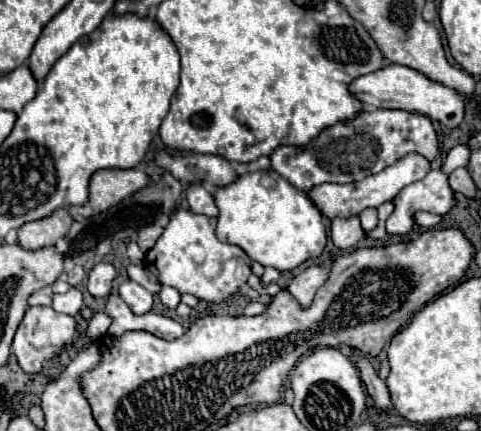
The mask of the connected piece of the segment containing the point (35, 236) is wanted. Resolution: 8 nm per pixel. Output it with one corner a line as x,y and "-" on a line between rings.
65,207
55,209
55,213
51,213
51,217
43,217
39,221
21,225
17,229
19,245
23,249
41,249
41,247
55,245
57,239
67,235
71,223
73,223
73,219

